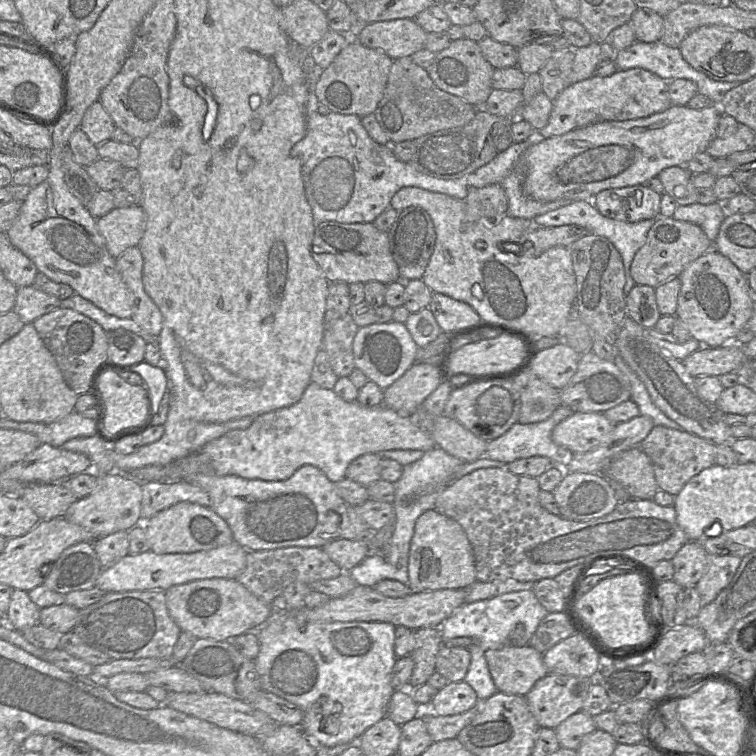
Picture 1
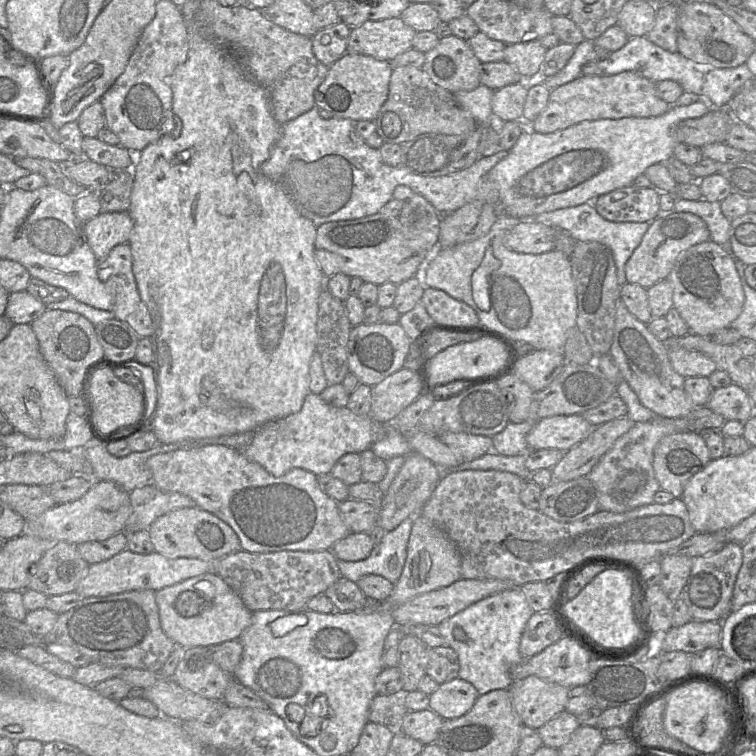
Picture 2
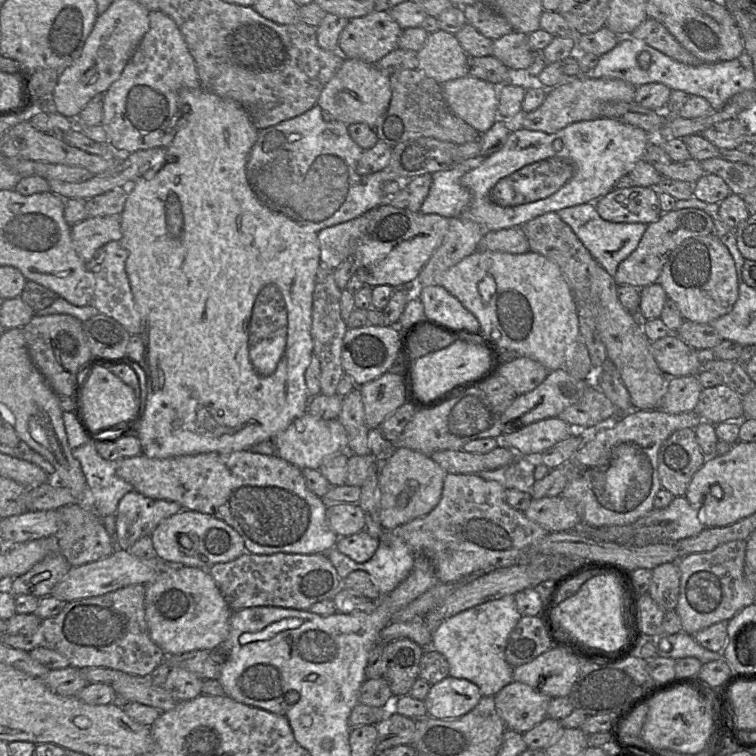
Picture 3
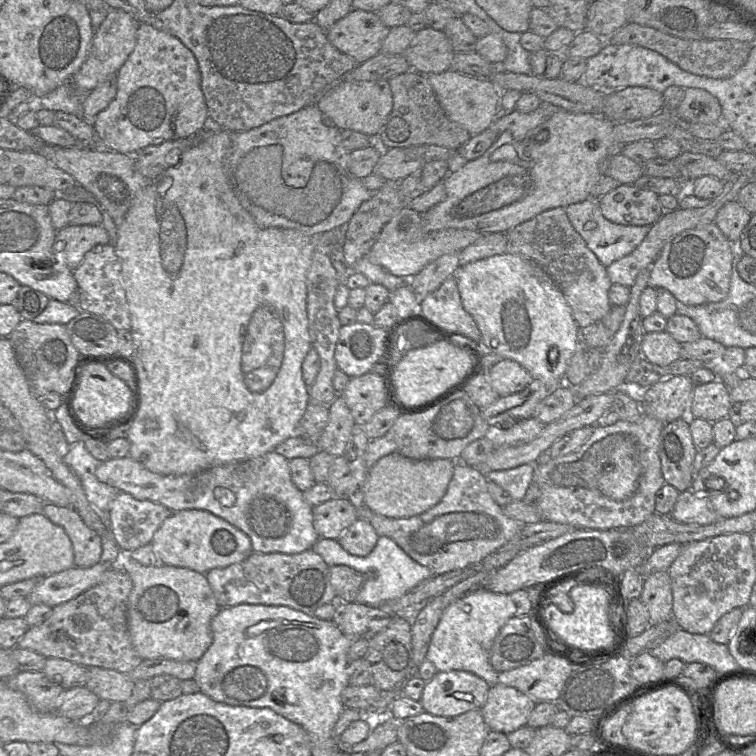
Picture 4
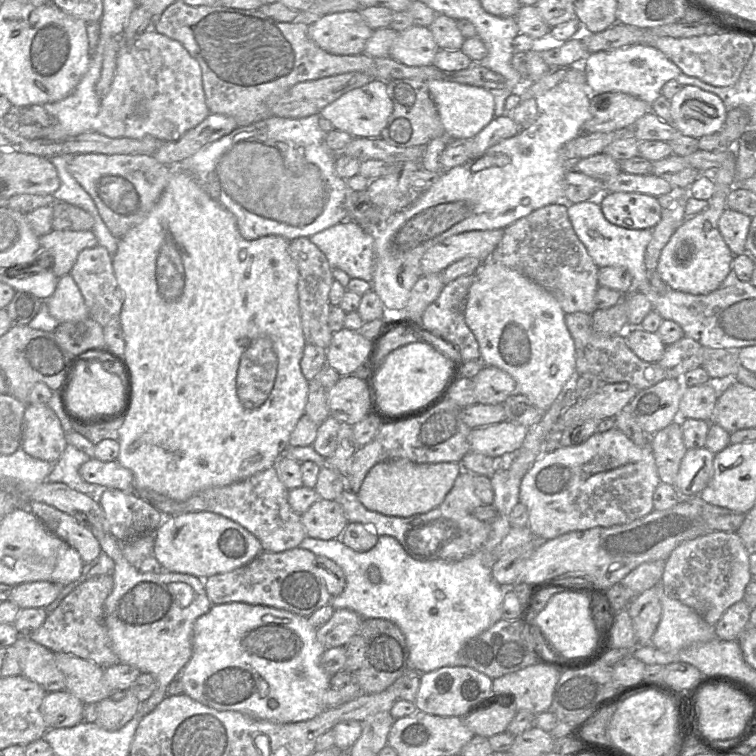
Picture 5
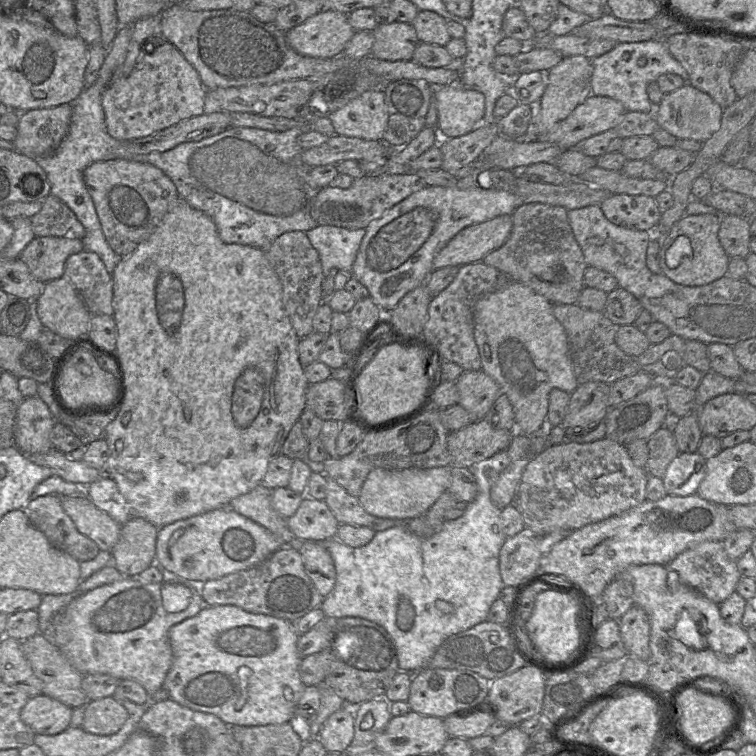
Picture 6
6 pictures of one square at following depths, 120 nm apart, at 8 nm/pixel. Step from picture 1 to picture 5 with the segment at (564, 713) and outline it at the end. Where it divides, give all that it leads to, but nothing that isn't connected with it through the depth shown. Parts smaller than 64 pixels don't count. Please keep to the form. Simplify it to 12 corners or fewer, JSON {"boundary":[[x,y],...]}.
{"boundary":[[491,702],[463,720],[474,735],[489,738],[505,732],[516,713]]}

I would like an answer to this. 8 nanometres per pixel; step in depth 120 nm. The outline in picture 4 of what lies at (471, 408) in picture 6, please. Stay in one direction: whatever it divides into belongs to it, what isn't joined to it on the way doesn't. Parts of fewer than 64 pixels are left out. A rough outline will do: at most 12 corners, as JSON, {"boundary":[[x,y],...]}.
{"boundary":[[503,359],[486,377],[500,397],[534,380],[522,365]]}

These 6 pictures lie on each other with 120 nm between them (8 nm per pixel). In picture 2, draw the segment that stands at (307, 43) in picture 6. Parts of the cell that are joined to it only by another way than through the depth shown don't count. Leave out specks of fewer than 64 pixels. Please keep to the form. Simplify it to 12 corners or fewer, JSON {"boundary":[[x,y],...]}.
{"boundary":[[400,17],[351,28],[347,53],[391,61],[413,48]]}

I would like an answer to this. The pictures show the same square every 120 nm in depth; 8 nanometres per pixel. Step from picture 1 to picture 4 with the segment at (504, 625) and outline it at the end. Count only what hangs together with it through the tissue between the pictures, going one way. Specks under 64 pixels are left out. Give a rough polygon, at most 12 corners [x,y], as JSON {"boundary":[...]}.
{"boundary":[[479,588],[450,604],[425,659],[498,683],[490,650],[515,614]]}

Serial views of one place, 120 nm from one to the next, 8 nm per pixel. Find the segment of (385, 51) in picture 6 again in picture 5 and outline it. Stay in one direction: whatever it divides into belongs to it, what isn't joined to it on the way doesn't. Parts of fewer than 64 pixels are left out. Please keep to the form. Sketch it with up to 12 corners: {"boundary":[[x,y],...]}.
{"boundary":[[429,28],[398,33],[389,56],[430,66],[438,51]]}

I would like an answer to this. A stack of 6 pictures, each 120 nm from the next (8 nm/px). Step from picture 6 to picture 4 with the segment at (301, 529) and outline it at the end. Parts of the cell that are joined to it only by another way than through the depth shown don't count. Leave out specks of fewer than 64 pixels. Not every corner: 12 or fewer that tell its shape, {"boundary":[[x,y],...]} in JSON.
{"boundary":[[340,497],[313,506],[320,538],[337,540],[358,519]]}

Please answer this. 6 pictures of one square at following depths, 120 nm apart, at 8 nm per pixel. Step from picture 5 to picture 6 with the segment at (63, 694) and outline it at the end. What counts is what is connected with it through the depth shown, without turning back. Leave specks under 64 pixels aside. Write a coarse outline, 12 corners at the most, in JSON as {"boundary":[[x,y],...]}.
{"boundary":[[41,694],[20,718],[36,735],[70,727],[71,707]]}

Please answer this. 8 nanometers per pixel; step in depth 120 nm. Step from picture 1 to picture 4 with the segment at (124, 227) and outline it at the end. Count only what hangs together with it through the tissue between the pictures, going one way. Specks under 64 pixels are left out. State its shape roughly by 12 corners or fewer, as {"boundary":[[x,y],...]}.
{"boundary":[[68,225],[57,231],[66,263],[76,269],[97,245],[110,243],[102,225]]}

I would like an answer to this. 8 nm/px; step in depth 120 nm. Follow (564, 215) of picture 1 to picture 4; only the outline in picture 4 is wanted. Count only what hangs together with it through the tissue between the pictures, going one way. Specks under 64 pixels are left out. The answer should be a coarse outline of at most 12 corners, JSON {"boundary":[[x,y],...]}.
{"boundary":[[592,198],[565,211],[605,267],[633,252],[650,226],[607,220]]}

